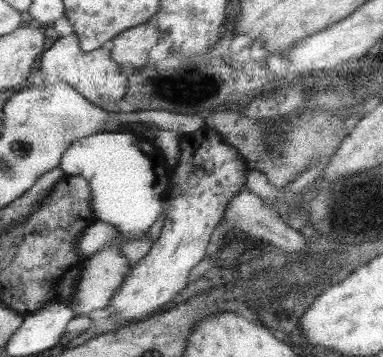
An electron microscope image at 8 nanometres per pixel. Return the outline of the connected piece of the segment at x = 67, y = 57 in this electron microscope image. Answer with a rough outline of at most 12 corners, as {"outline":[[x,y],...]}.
{"outline":[[74,32],[40,56],[44,83],[65,82],[116,112],[122,67],[102,47],[84,52]]}

